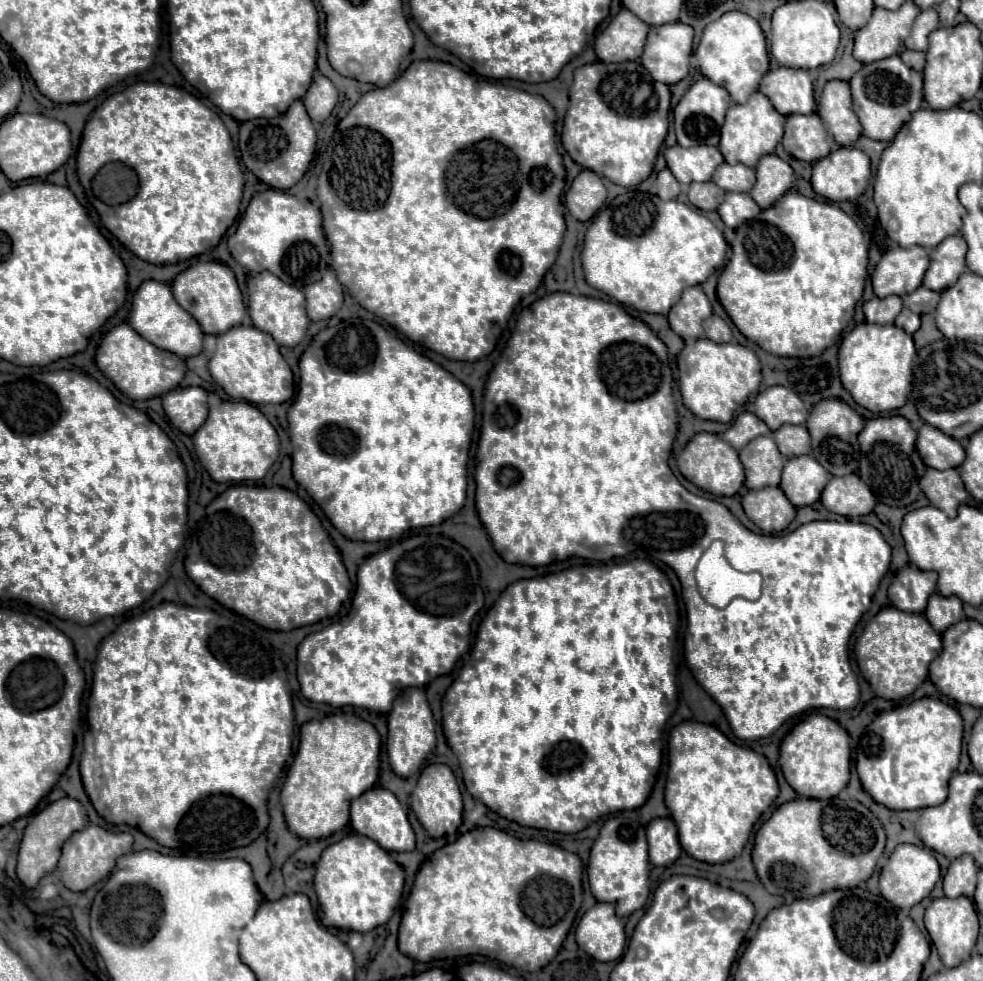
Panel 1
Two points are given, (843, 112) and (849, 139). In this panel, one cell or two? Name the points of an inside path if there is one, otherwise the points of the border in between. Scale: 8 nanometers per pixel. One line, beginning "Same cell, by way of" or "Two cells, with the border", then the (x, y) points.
Same cell, by way of (852, 129)

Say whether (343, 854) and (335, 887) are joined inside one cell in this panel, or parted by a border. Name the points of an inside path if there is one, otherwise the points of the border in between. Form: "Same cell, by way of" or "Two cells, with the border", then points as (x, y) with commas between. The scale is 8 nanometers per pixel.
Same cell, by way of (354, 859), (347, 885)

